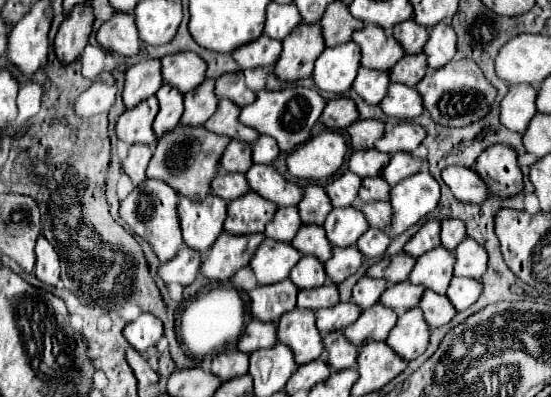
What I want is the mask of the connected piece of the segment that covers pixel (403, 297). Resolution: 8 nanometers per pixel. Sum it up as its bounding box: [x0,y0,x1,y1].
[379,281,423,315]

